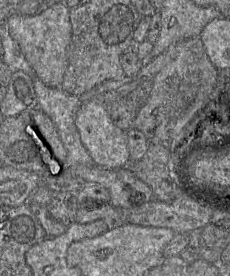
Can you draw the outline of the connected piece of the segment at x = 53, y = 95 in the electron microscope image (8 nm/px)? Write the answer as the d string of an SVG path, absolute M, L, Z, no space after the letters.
M36 76L33 83L38 108L55 124L67 151L67 167L93 165L93 160L84 147L75 124L77 112L83 103L81 98L65 92L61 87L48 86Z

